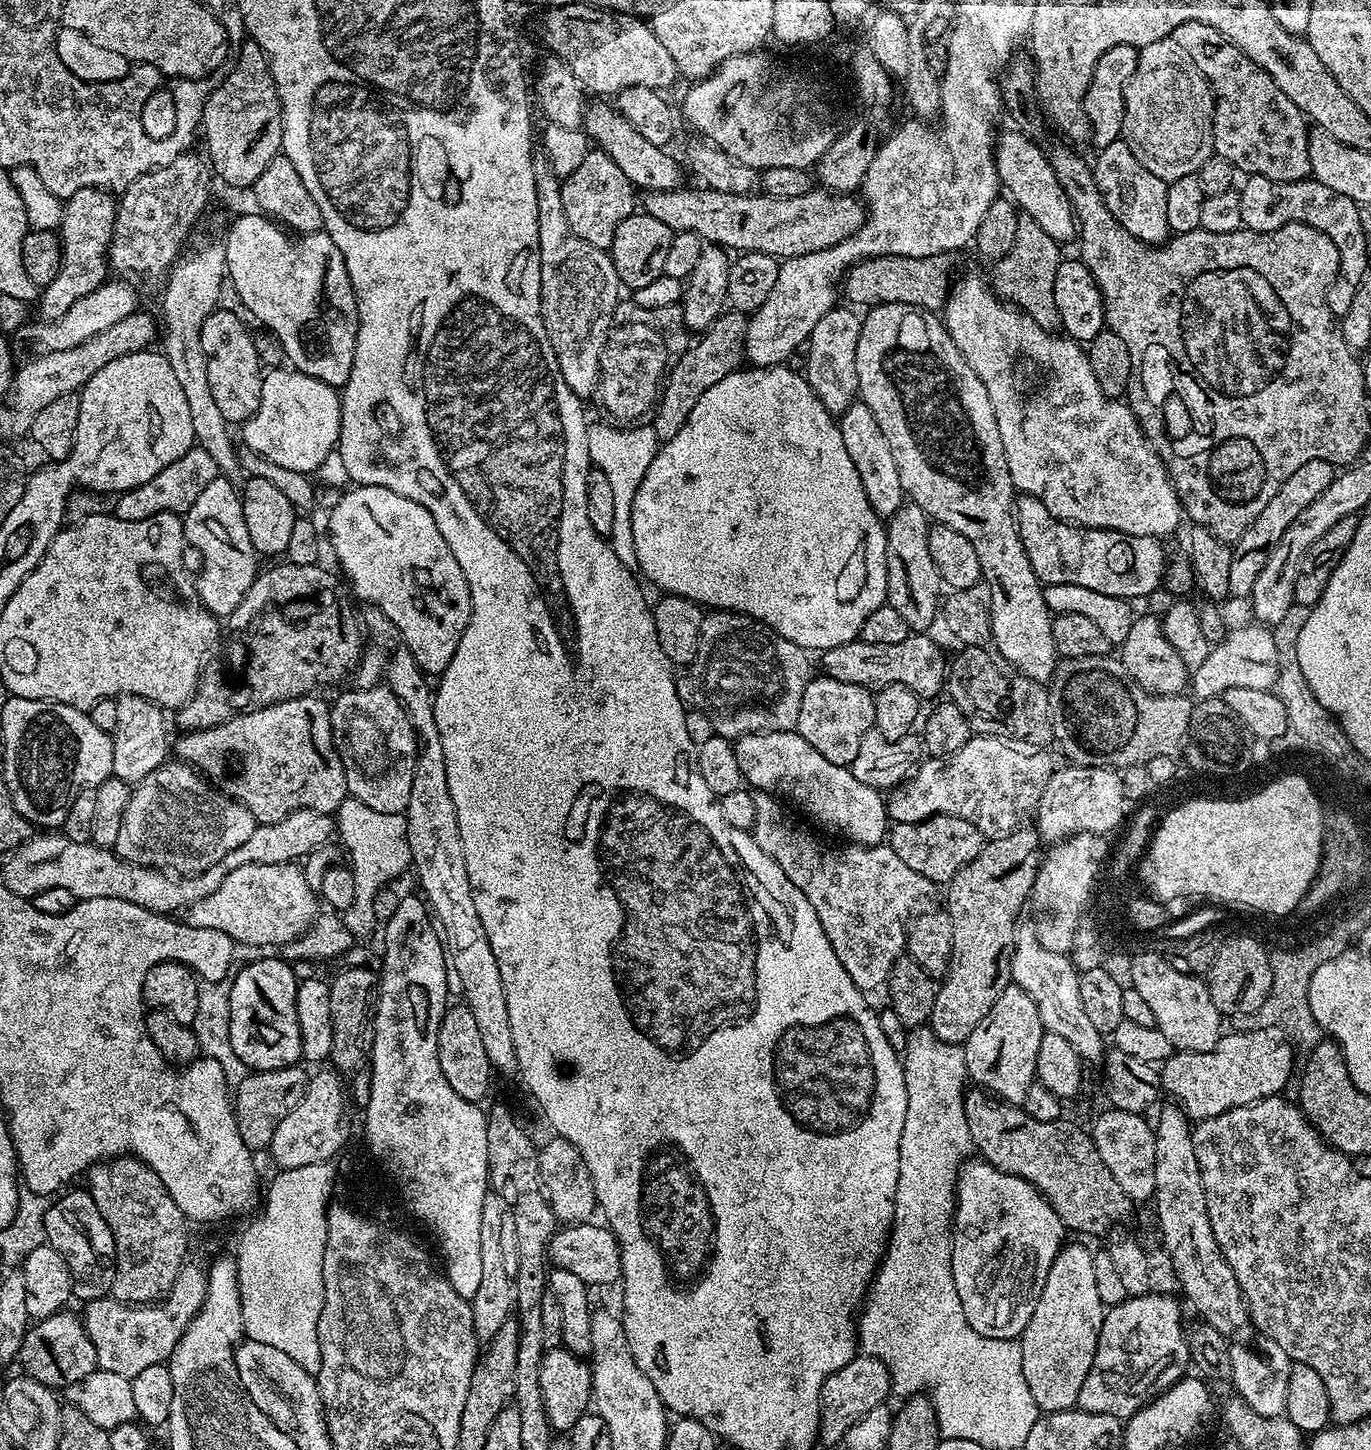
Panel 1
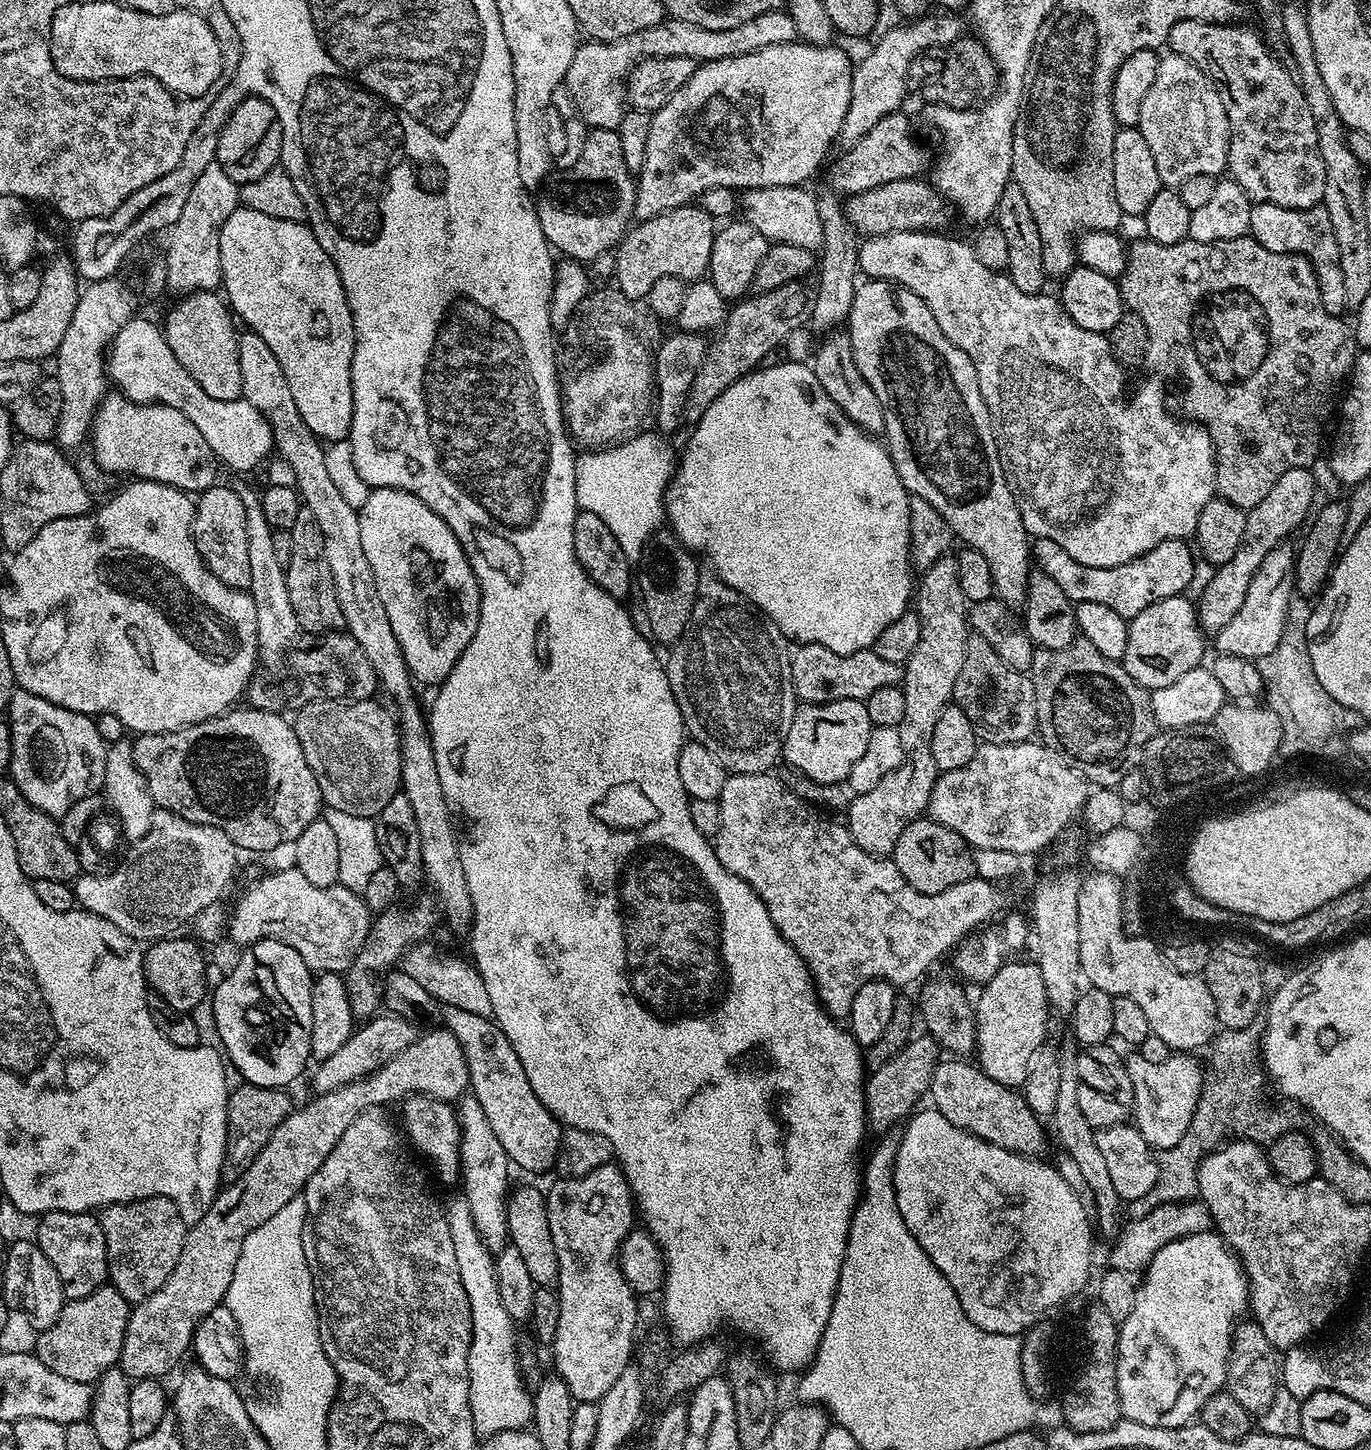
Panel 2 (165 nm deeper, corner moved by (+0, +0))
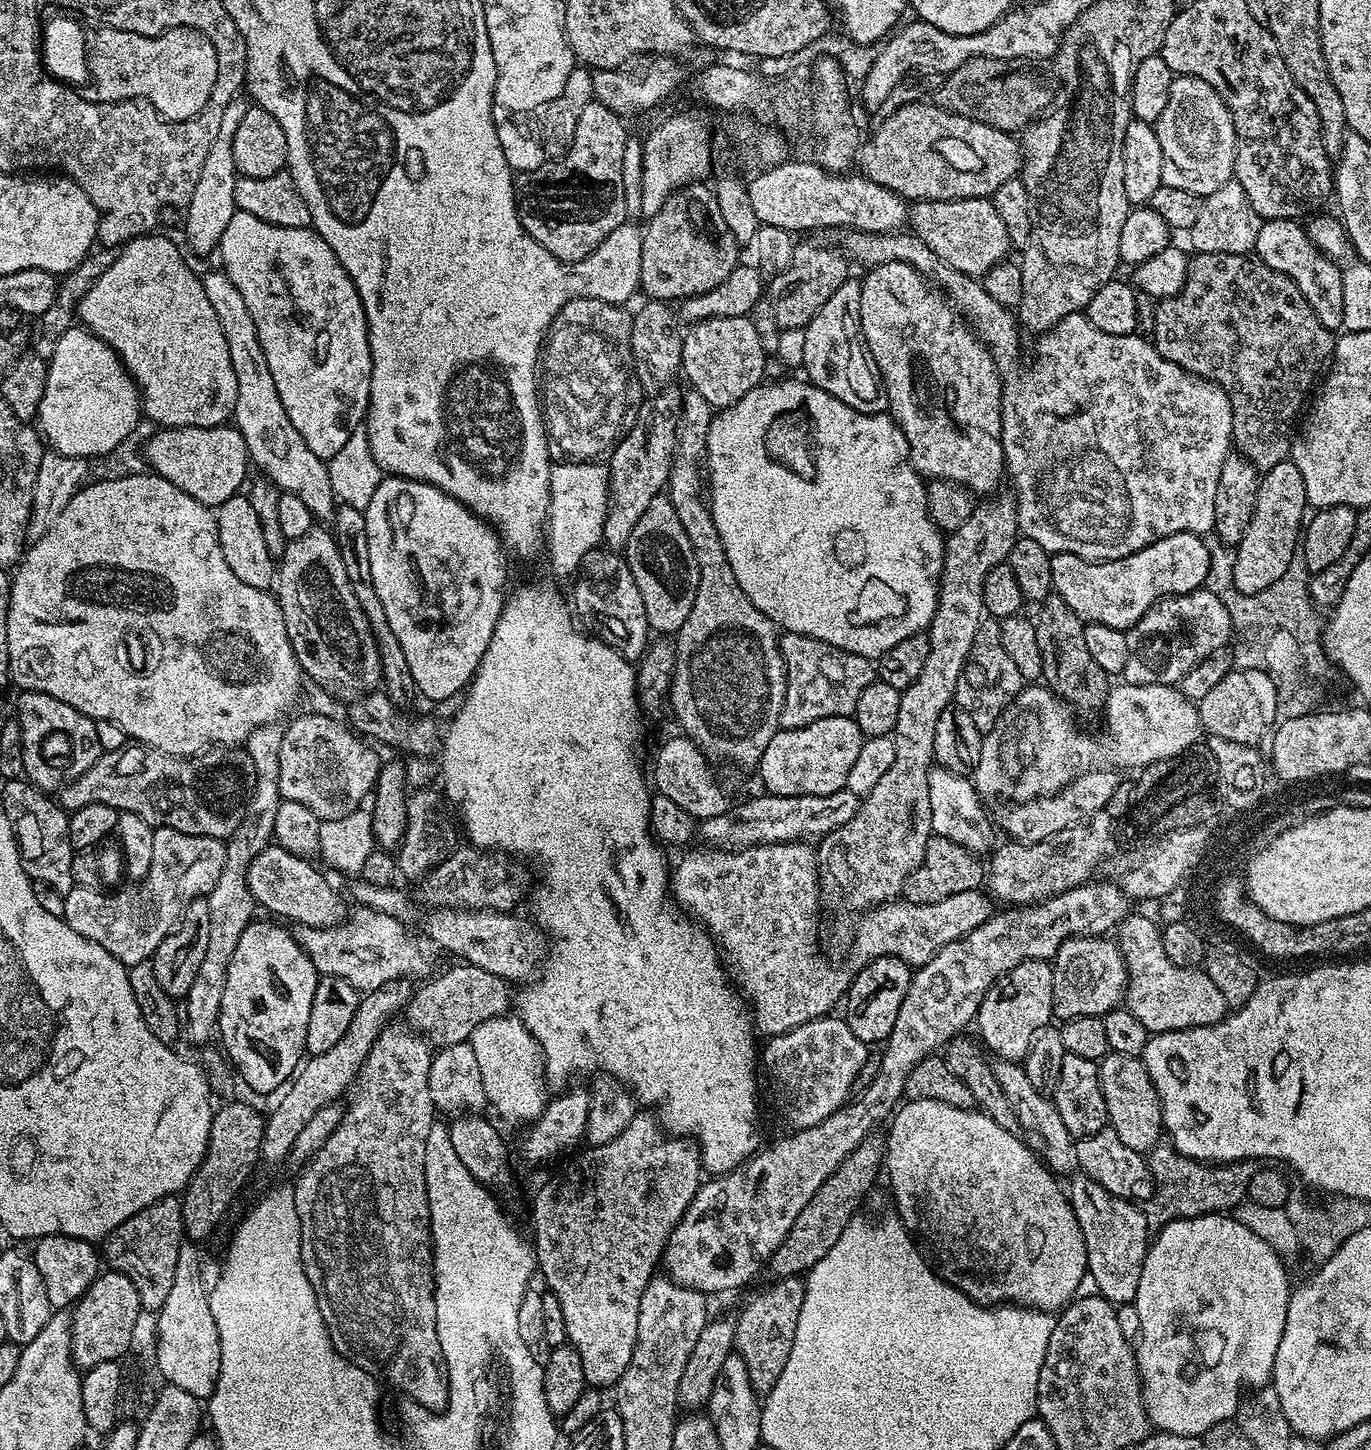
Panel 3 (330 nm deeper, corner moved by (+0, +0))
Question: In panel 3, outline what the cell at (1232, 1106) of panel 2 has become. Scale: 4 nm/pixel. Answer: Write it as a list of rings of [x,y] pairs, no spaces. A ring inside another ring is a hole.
[[[1164,1142],[1152,1148],[1147,1162],[1152,1169],[1153,1192],[1152,1198],[1143,1201],[1142,1211],[1147,1216],[1147,1230],[1150,1234],[1160,1232],[1170,1221],[1186,1217],[1207,1216],[1212,1212],[1231,1211],[1247,1199],[1250,1179],[1258,1171],[1257,1163],[1252,1160],[1236,1160],[1230,1165],[1209,1165],[1203,1161],[1192,1160]]]

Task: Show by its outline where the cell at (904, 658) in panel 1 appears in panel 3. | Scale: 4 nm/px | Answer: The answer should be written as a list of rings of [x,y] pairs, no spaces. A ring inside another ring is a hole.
[[[784,632],[779,637],[786,670],[786,694],[780,715],[781,728],[801,728],[831,716],[852,716],[862,690],[877,679],[873,661],[866,656],[844,652],[806,634]]]

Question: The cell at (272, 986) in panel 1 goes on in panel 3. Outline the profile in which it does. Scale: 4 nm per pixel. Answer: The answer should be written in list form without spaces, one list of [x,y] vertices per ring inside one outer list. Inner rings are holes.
[[[271,919],[259,920],[251,922],[243,930],[234,956],[230,960],[229,969],[226,970],[218,1038],[220,1034],[219,1043],[234,1065],[239,1079],[243,1083],[245,1080],[256,1092],[272,1092],[275,1088],[283,1089],[302,1063],[302,1057],[306,1052],[306,1022],[310,1022],[310,1006],[314,1002],[318,973],[312,965],[312,959],[301,948],[299,939],[293,933],[291,936],[283,928],[283,923],[273,922]]]

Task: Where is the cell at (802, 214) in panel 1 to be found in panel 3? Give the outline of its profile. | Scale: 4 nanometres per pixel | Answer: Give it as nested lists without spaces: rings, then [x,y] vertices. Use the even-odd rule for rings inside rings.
[[[983,196],[961,200],[917,200],[909,207],[908,224],[916,237],[938,254],[943,264],[949,264],[967,276],[983,278],[995,264],[1010,256],[1006,226],[1002,218],[998,218],[998,210],[994,210],[991,199]]]

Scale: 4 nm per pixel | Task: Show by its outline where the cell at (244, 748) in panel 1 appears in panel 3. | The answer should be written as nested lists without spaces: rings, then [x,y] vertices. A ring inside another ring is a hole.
[[[129,742],[117,752],[101,752],[98,762],[94,762],[90,770],[59,789],[58,803],[65,812],[71,814],[82,810],[82,806],[102,802],[106,806],[114,806],[119,813],[138,814],[152,829],[173,828],[182,834],[194,834],[201,838],[209,836],[215,840],[226,841],[246,816],[244,768],[236,761],[232,752],[235,751],[208,750],[199,756],[167,756],[156,748],[139,742]]]

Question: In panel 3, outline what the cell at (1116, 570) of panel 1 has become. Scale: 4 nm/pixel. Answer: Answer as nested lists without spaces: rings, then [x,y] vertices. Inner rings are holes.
[[[1179,532],[1170,534],[1121,560],[1097,562],[1083,560],[1081,556],[1065,552],[1051,553],[1050,578],[1055,595],[1061,596],[1066,602],[1066,606],[1070,606],[1070,610],[1074,610],[1074,614],[1078,614],[1080,620],[1089,624],[1114,626],[1127,630],[1136,625],[1146,614],[1146,610],[1150,610],[1165,596],[1186,594],[1201,587],[1209,568],[1210,554],[1203,545],[1202,535],[1195,532]]]

